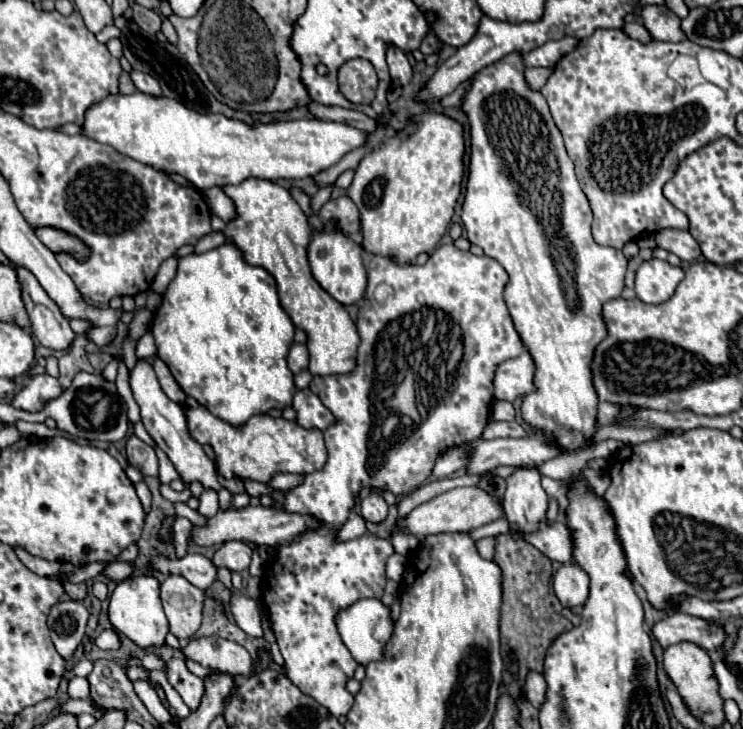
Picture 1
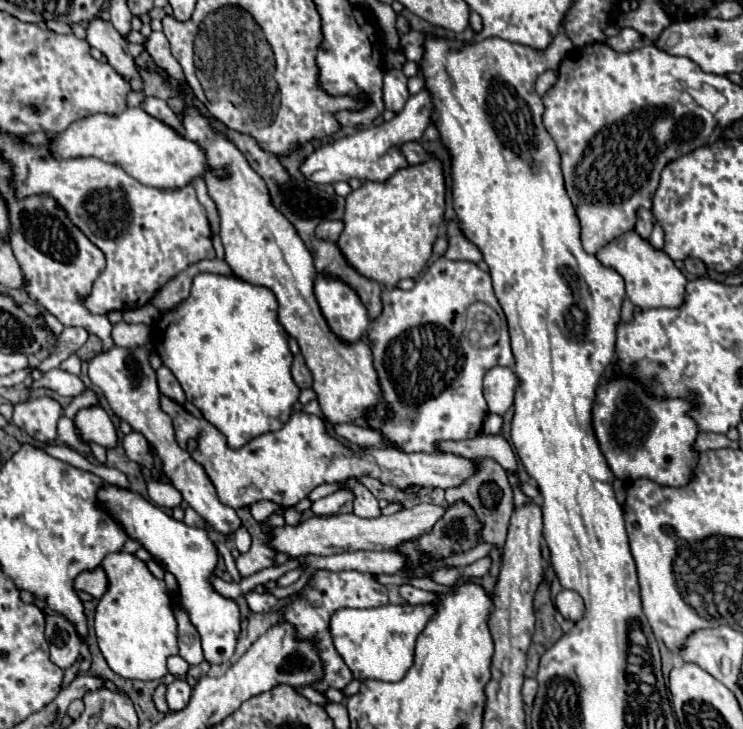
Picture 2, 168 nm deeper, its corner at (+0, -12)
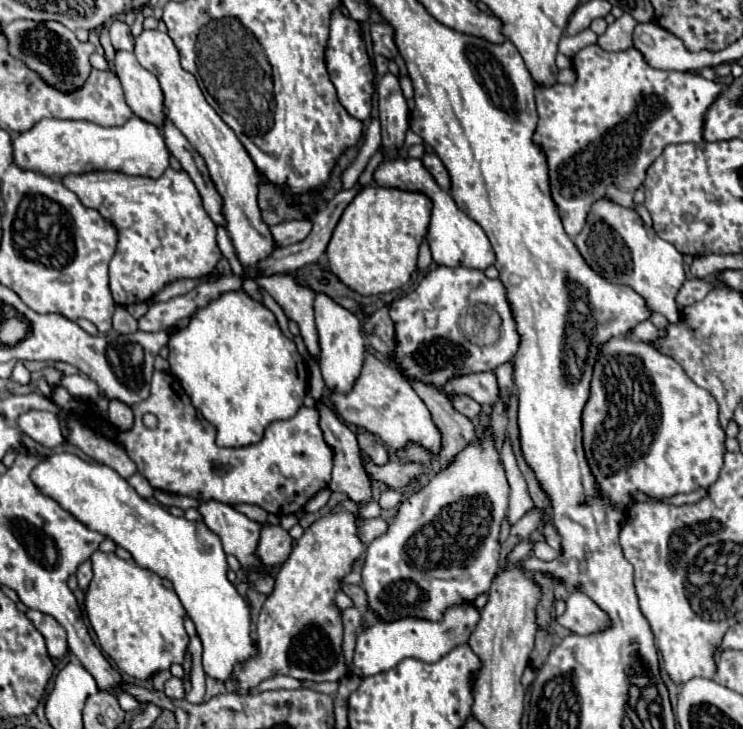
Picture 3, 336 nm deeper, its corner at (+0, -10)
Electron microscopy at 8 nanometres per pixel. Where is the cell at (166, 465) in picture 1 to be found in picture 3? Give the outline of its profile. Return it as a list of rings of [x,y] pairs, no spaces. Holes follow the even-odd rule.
[[[117,400],[109,402],[107,420],[121,432],[127,432],[127,430],[133,428],[133,412],[131,412],[131,408],[125,406],[123,402],[117,402]]]

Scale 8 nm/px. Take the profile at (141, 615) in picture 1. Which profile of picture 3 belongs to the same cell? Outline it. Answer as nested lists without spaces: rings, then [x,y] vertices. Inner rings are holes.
[[[93,552],[93,580],[85,592],[85,610],[99,638],[103,654],[123,674],[147,680],[159,670],[185,660],[189,636],[183,628],[185,610],[173,590],[167,590],[161,578],[137,566],[135,560],[123,560],[113,552]]]

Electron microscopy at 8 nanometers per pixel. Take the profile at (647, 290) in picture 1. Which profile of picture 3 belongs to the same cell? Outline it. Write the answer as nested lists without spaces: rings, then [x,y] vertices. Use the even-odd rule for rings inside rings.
[[[611,200],[595,202],[585,230],[575,238],[575,246],[581,250],[585,262],[603,278],[615,284],[629,284],[651,312],[659,312],[669,322],[677,322],[679,308],[675,298],[685,282],[683,256],[659,238],[653,228],[647,228],[633,208],[623,208]]]

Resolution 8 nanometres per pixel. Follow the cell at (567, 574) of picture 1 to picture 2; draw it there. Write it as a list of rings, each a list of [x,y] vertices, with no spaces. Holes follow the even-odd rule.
[[[561,590],[557,594],[555,604],[557,604],[557,610],[563,614],[565,620],[577,622],[577,620],[581,620],[581,616],[585,612],[581,596],[577,596],[577,592],[573,592],[573,590]]]

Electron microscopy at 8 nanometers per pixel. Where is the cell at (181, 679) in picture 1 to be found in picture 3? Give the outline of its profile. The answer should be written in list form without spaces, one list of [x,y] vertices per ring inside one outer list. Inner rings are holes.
[[[171,678],[167,680],[165,684],[165,690],[163,690],[169,698],[185,698],[185,686],[183,686],[183,680],[181,678]]]

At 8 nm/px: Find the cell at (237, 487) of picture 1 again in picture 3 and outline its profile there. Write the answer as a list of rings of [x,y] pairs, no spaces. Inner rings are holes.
[[[265,522],[263,528],[261,528],[261,538],[259,538],[255,556],[267,568],[279,566],[279,564],[283,564],[289,558],[291,542],[293,540],[291,540],[289,532],[285,532],[277,524],[267,524]]]

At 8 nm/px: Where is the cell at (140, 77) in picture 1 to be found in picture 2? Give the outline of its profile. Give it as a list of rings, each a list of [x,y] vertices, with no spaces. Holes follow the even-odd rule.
[[[145,98],[143,108],[145,108],[153,118],[161,120],[163,124],[169,124],[173,130],[177,130],[179,134],[183,134],[183,124],[181,124],[181,120],[173,114],[173,110],[165,104],[165,100],[159,100],[159,98]]]

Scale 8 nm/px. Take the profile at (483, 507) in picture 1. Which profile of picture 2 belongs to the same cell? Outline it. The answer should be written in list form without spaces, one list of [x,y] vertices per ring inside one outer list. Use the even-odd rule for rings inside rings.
[[[417,504],[413,508],[401,510],[401,514],[377,516],[377,518],[359,518],[355,514],[315,516],[315,518],[303,520],[299,526],[273,528],[271,548],[275,548],[277,552],[285,552],[291,558],[303,556],[303,554],[329,556],[337,552],[349,552],[349,550],[389,550],[399,546],[405,540],[413,540],[431,532],[433,524],[443,516],[443,512],[445,512],[443,506]]]

